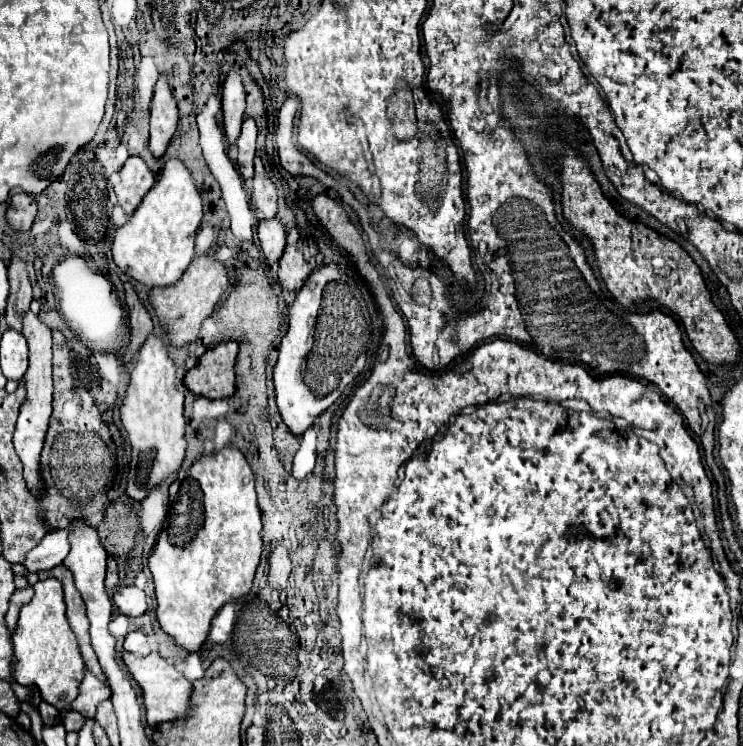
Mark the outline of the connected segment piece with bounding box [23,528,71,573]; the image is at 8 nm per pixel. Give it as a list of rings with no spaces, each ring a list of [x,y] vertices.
[[[69,528],[65,530],[55,530],[49,532],[27,556],[23,566],[37,573],[39,571],[50,570],[62,564],[65,556],[69,554]]]

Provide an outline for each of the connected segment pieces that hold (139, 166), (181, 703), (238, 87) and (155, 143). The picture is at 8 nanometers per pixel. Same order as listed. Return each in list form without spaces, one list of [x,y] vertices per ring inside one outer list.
[[[139,156],[127,158],[125,166],[119,170],[119,182],[115,184],[115,196],[121,208],[127,214],[133,214],[141,204],[143,196],[151,190],[153,182],[155,182],[155,176],[143,158]]]
[[[123,652],[123,662],[127,664],[133,678],[143,688],[143,700],[147,708],[147,722],[151,726],[161,722],[175,722],[185,720],[189,716],[191,708],[191,696],[193,696],[193,684],[173,666],[169,664],[159,652],[151,652],[147,656],[135,656],[129,652]]]
[[[233,66],[223,82],[223,132],[233,144],[239,138],[243,114],[245,114],[245,88],[239,76],[239,68]]]
[[[165,74],[159,76],[155,84],[155,94],[151,100],[151,140],[149,150],[155,158],[163,156],[167,150],[167,144],[171,136],[175,134],[179,116],[177,116],[177,102],[173,96],[173,90],[169,86],[169,80]]]

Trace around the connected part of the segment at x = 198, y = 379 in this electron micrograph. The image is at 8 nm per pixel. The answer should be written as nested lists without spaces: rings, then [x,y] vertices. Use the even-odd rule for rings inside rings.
[[[221,342],[207,350],[197,366],[185,374],[185,386],[197,394],[215,398],[229,398],[235,394],[235,364],[237,364],[239,344]]]

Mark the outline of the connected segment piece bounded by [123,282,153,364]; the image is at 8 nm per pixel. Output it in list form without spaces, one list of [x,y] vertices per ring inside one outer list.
[[[125,282],[125,302],[129,308],[129,320],[131,320],[131,342],[129,342],[129,348],[123,356],[123,362],[129,364],[133,360],[133,354],[141,348],[145,338],[153,330],[153,322],[151,322],[151,316],[149,316],[147,308],[143,306],[143,302],[139,300],[131,282]]]

